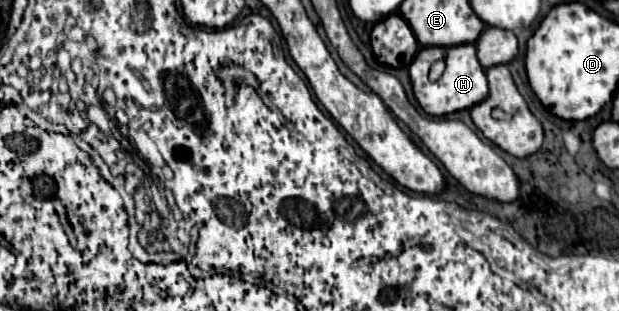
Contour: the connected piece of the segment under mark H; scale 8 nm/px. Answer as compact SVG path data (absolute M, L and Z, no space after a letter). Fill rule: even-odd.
M471 43L461 45L461 47L423 47L423 49L419 49L409 73L411 73L415 97L417 97L419 105L423 107L423 111L429 115L449 115L449 113L455 113L461 109L471 109L473 105L481 103L489 95L485 67L481 67L481 63L477 59L477 49ZM437 59L443 59L447 63L447 69L439 81L431 83L429 67Z

